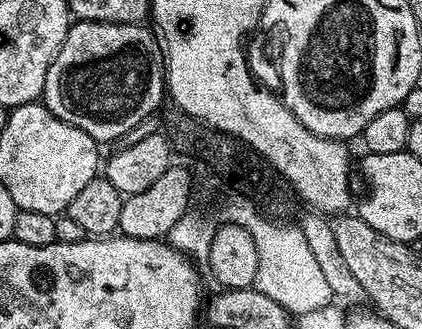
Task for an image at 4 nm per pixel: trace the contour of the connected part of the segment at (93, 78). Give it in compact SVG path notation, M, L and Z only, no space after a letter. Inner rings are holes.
M75 20L57 58L49 66L41 100L57 118L69 122L69 126L77 126L77 130L85 130L95 141L117 142L142 120L154 117L164 103L163 96L165 100L165 57L150 27Z

